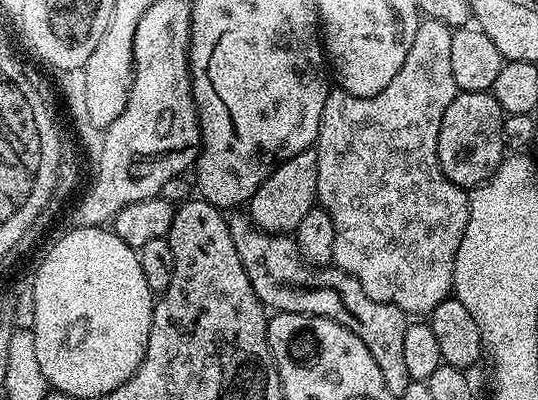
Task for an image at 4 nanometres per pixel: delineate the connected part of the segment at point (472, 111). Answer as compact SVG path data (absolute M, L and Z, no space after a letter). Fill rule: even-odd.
M493 91L459 92L452 98L448 110L444 110L438 139L438 157L444 174L451 182L473 190L494 175L494 171L502 165L507 151L505 121L506 116L500 102L496 102Z

